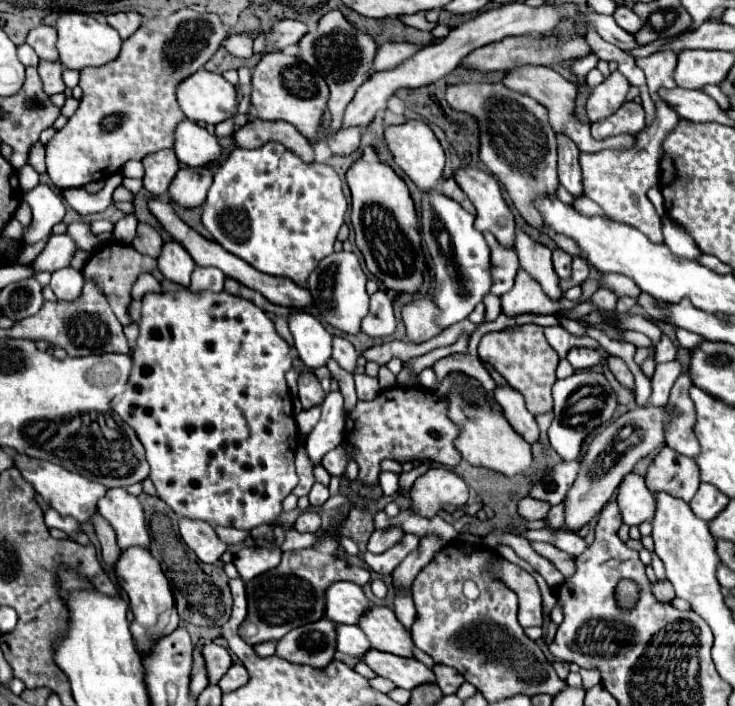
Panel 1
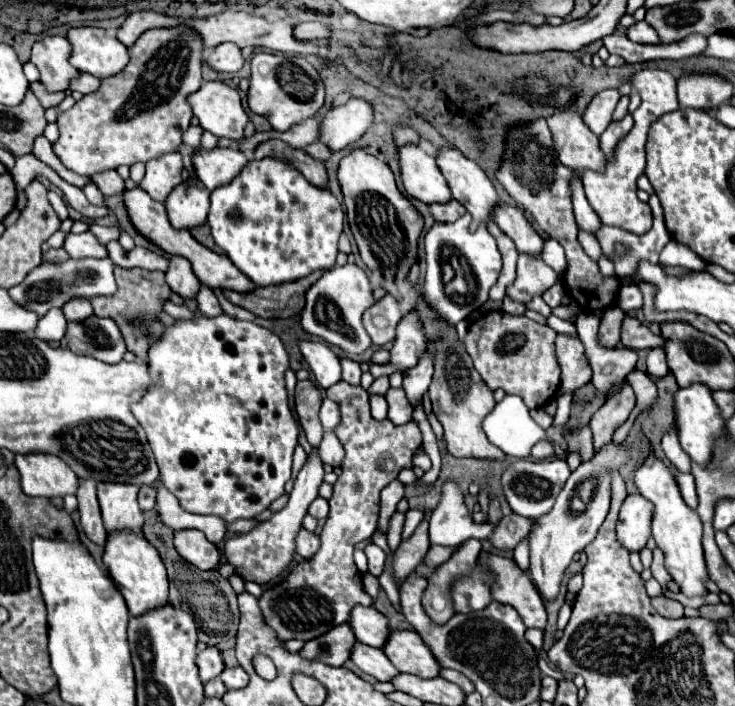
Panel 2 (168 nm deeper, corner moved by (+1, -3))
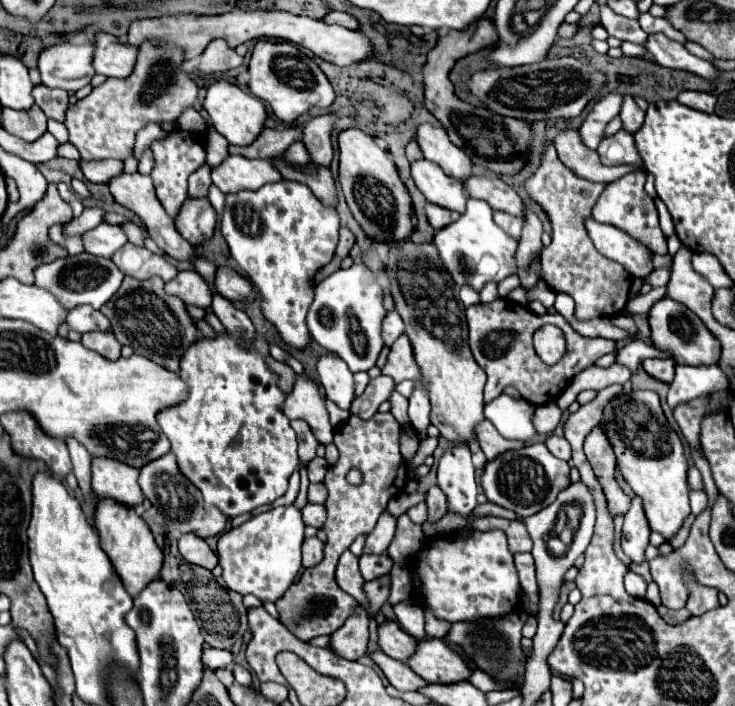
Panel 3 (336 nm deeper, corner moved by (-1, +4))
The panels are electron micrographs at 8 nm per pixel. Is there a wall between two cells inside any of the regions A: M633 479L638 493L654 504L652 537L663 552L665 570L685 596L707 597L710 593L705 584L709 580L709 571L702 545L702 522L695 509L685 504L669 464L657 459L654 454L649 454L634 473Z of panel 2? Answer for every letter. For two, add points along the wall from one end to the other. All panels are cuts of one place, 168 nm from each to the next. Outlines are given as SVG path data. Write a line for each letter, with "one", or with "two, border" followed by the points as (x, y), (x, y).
A: one

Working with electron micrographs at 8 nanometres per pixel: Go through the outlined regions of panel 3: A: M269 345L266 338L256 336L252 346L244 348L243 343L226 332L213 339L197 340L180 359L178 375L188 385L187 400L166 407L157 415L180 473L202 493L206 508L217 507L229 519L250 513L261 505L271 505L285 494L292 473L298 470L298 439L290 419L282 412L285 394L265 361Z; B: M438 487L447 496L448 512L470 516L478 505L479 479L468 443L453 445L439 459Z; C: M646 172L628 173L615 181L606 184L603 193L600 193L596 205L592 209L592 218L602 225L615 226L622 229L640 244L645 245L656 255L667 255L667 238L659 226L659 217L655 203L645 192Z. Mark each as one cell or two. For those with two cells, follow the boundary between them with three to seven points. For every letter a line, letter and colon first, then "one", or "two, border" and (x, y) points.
A: one
B: one
C: one

